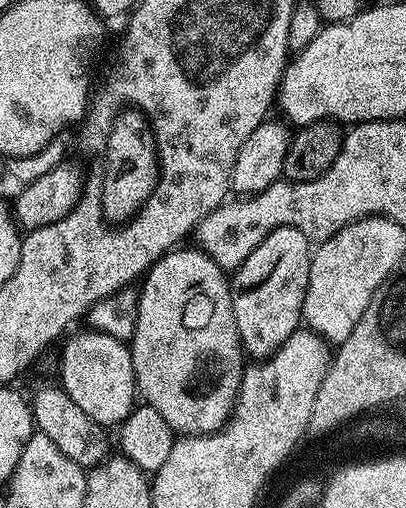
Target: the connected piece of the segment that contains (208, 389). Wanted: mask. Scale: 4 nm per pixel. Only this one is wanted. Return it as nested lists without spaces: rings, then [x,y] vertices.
[[[176,247],[171,252],[165,254],[158,263],[151,266],[142,278],[141,286],[138,290],[139,306],[137,307],[137,327],[134,335],[131,336],[129,348],[133,359],[133,369],[135,371],[135,383],[137,393],[146,404],[153,407],[169,423],[169,427],[174,429],[176,434],[190,435],[193,437],[204,437],[206,433],[215,433],[223,428],[223,424],[231,418],[231,412],[235,406],[235,400],[241,387],[243,370],[245,368],[245,354],[243,344],[237,331],[237,319],[233,319],[233,303],[231,302],[231,287],[228,274],[223,268],[211,258],[208,253],[203,252],[198,247],[183,249],[187,247]]]

